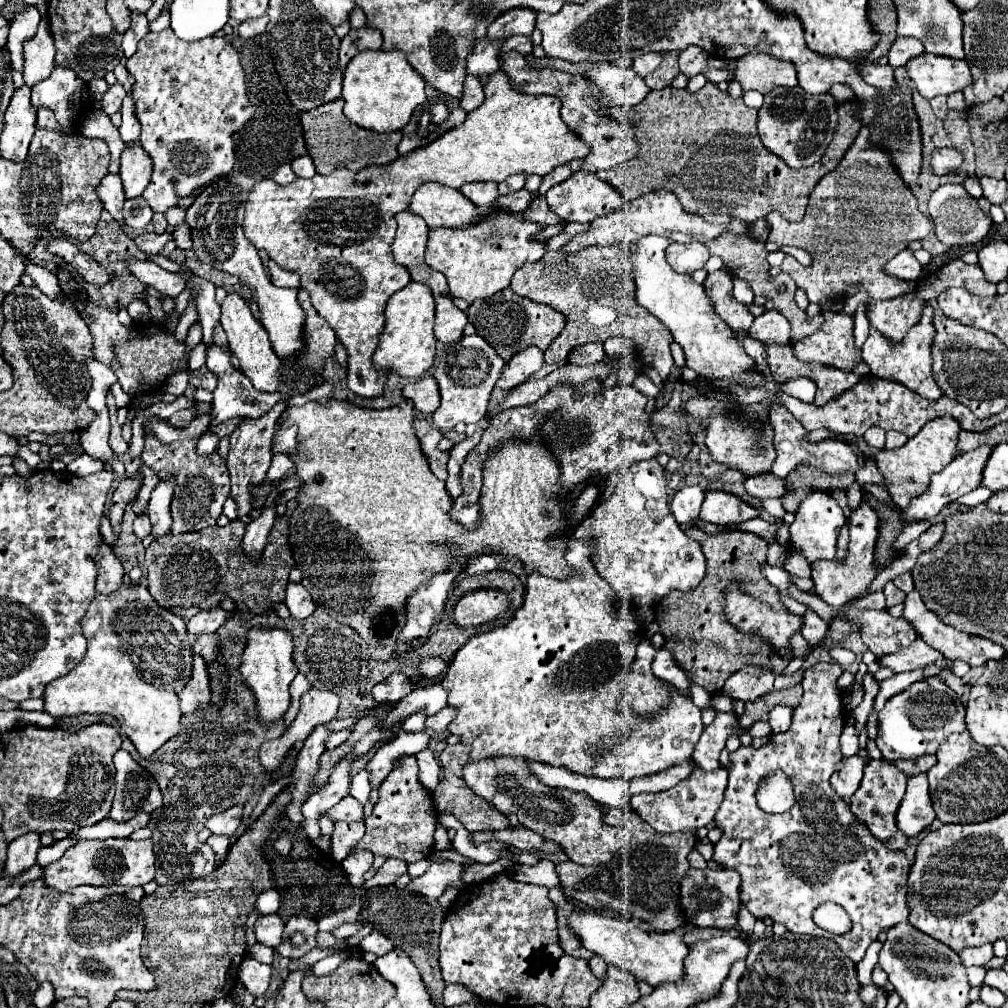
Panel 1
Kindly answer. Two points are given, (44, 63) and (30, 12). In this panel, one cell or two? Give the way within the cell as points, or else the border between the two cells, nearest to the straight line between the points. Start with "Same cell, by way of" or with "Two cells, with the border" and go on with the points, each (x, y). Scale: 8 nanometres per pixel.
Two cells, with the border (23, 73), (23, 65), (25, 64), (23, 43), (35, 36), (41, 22), (41, 17)

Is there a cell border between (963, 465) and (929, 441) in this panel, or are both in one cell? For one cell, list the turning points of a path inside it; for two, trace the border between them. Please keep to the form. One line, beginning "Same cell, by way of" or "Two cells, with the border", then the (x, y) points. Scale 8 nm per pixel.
Two cells, with the border (901, 509), (905, 508), (914, 498), (925, 494), (930, 487), (932, 474), (944, 470), (950, 462), (953, 462), (955, 457), (959, 456), (959, 453)

